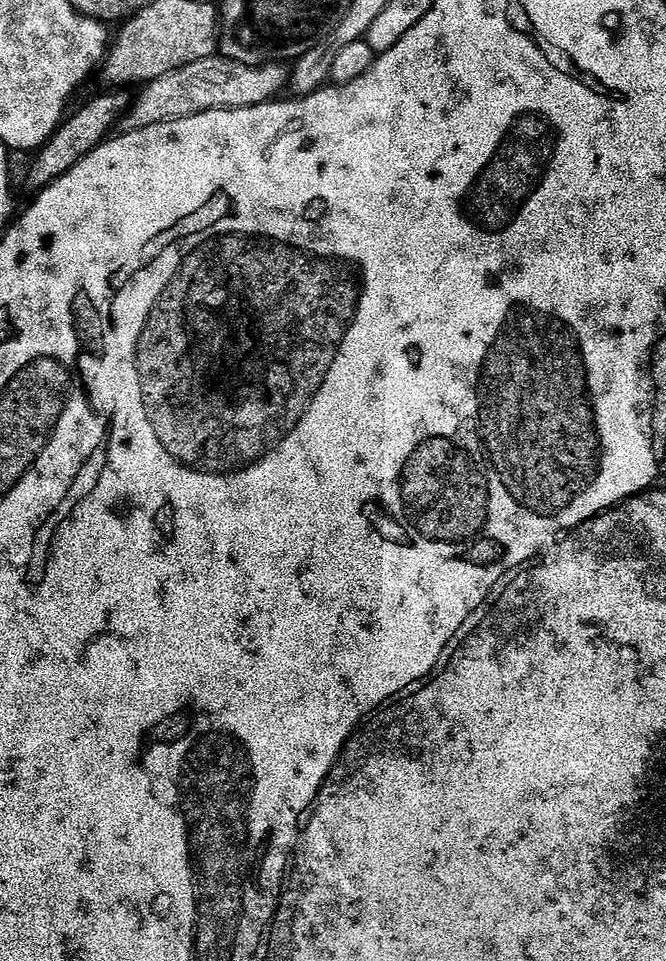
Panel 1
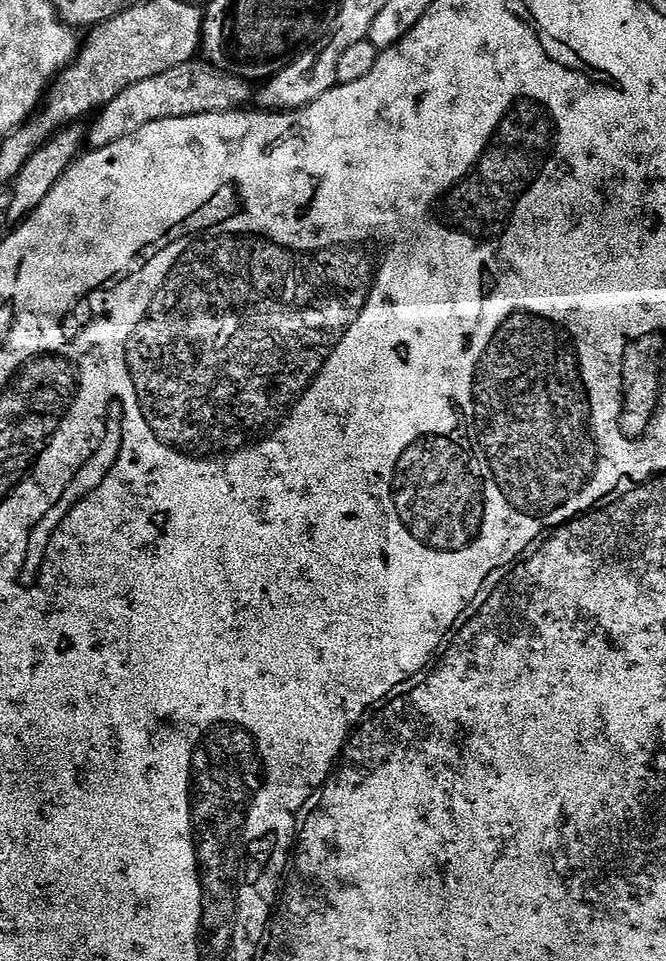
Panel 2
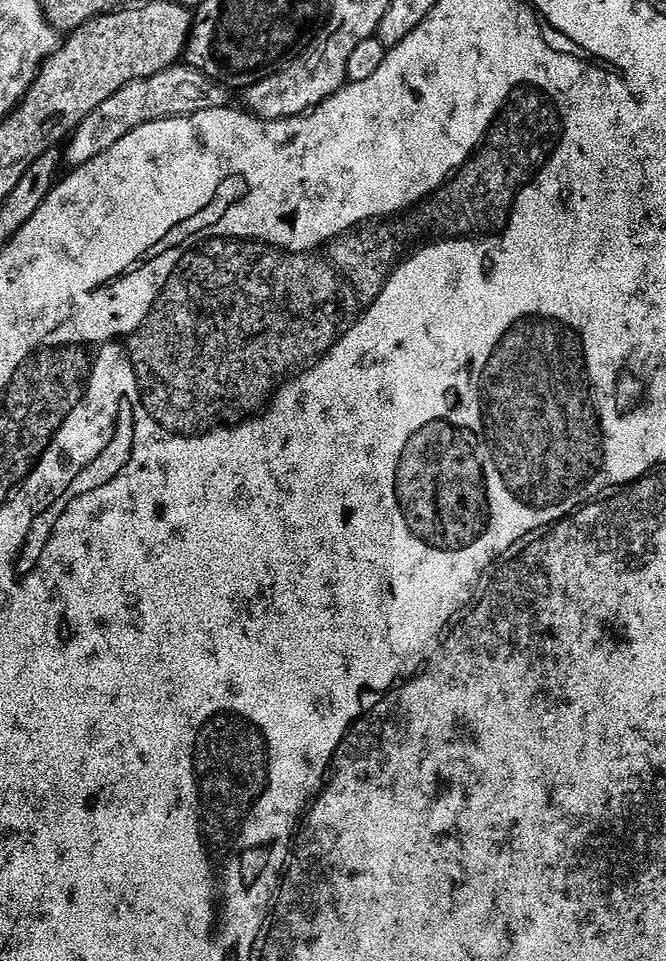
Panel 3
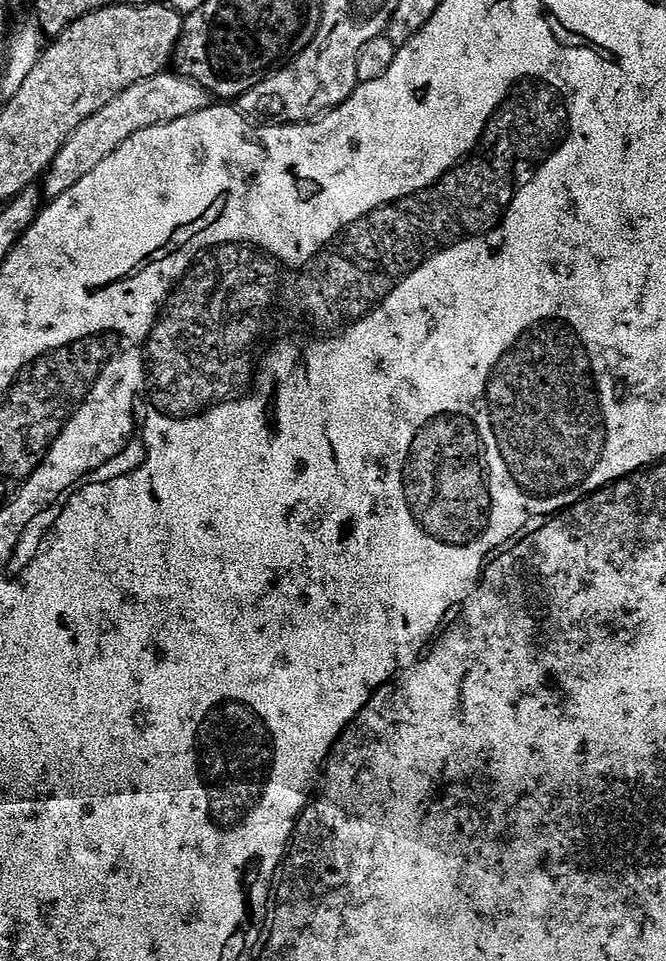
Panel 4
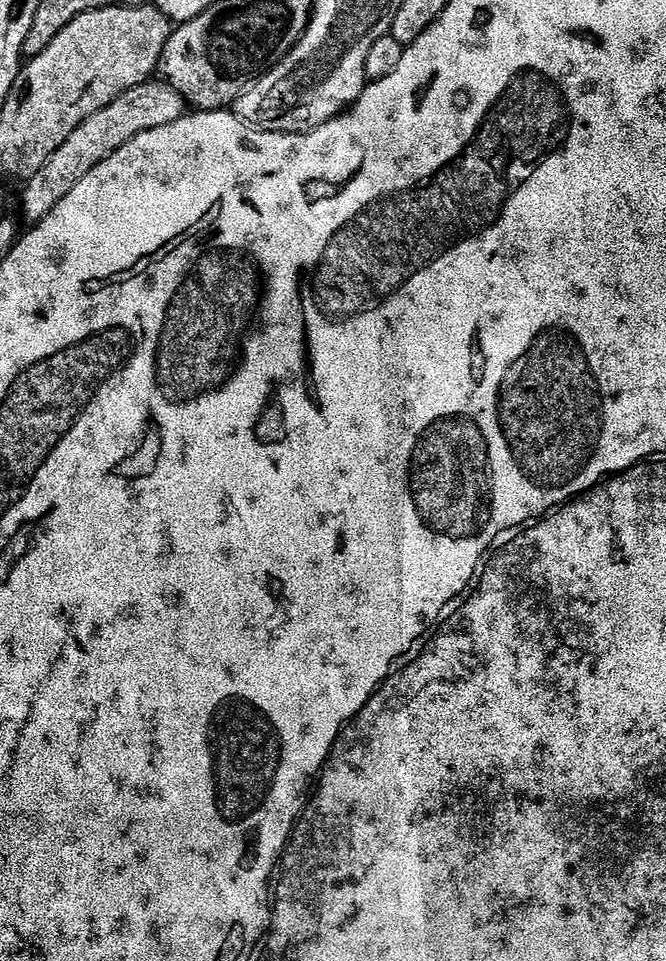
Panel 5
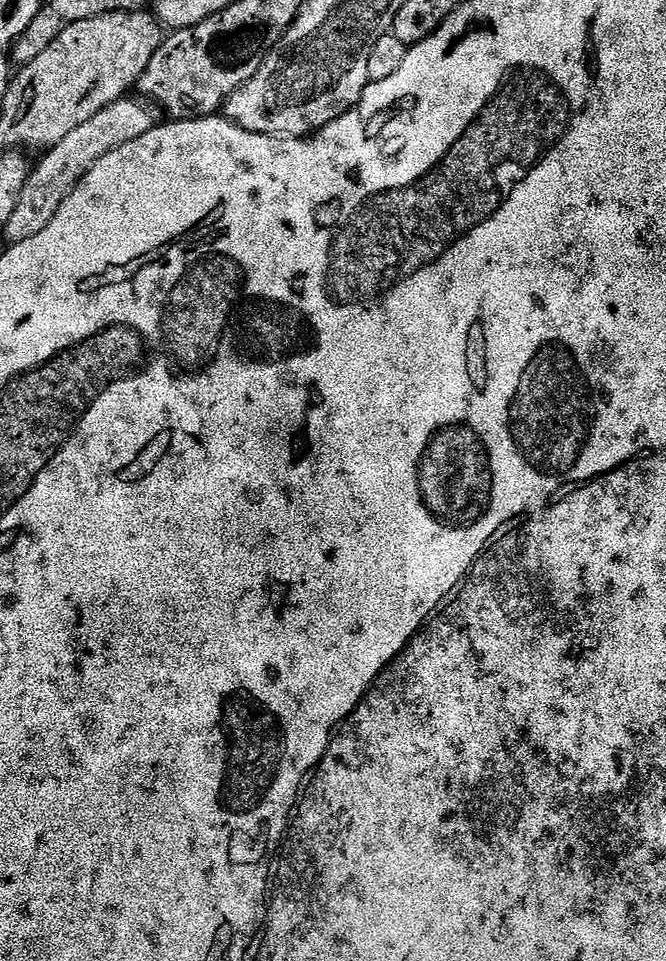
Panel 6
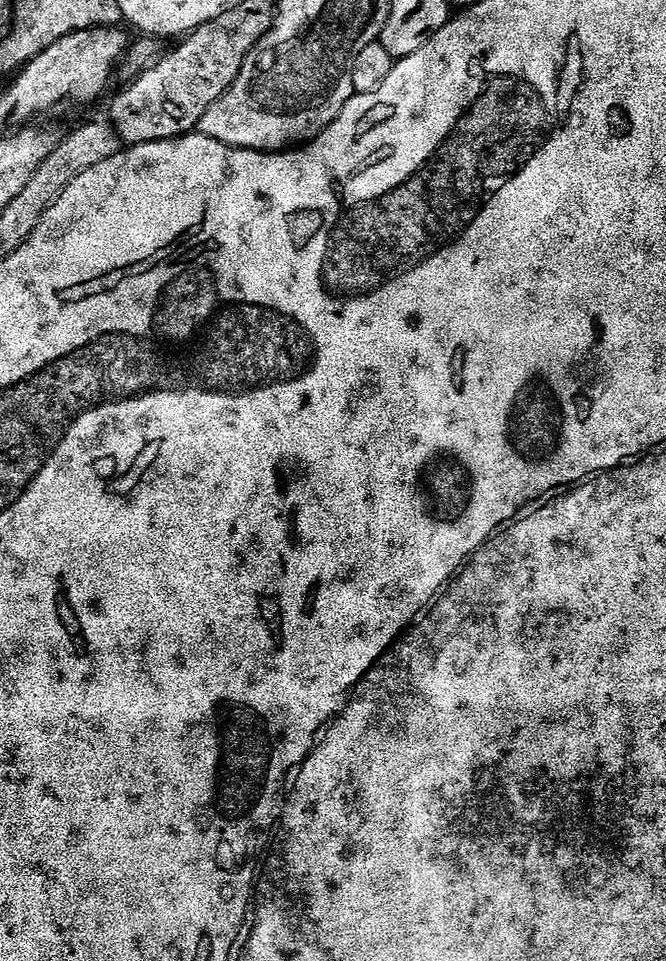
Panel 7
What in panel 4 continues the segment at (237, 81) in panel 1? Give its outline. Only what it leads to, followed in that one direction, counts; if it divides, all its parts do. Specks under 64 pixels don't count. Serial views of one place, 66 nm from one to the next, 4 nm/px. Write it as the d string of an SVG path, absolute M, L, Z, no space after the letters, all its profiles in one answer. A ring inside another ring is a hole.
M165 70L157 76L142 78L142 82L134 82L134 86L126 86L118 98L106 102L98 114L90 114L70 138L58 150L54 162L48 167L42 177L42 192L48 200L57 200L70 186L74 186L79 179L90 174L102 158L110 158L126 138L138 134L138 130L146 130L150 126L158 126L166 122L174 122L178 118L186 118L198 110L209 107L210 97L208 91L198 82L181 76L172 70Z

